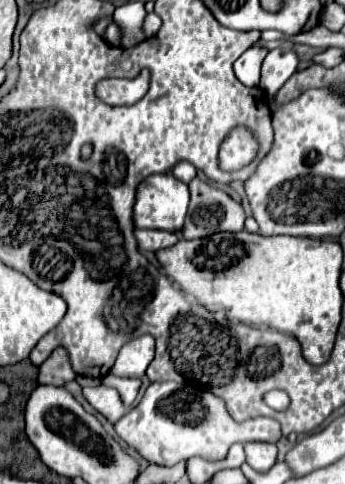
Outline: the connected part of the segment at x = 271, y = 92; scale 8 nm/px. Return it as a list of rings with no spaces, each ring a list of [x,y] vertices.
[[[271,50],[265,60],[263,60],[263,68],[261,68],[261,82],[259,88],[263,88],[263,92],[267,92],[269,98],[273,98],[279,88],[289,80],[289,76],[295,72],[299,64],[299,58],[293,50]]]

